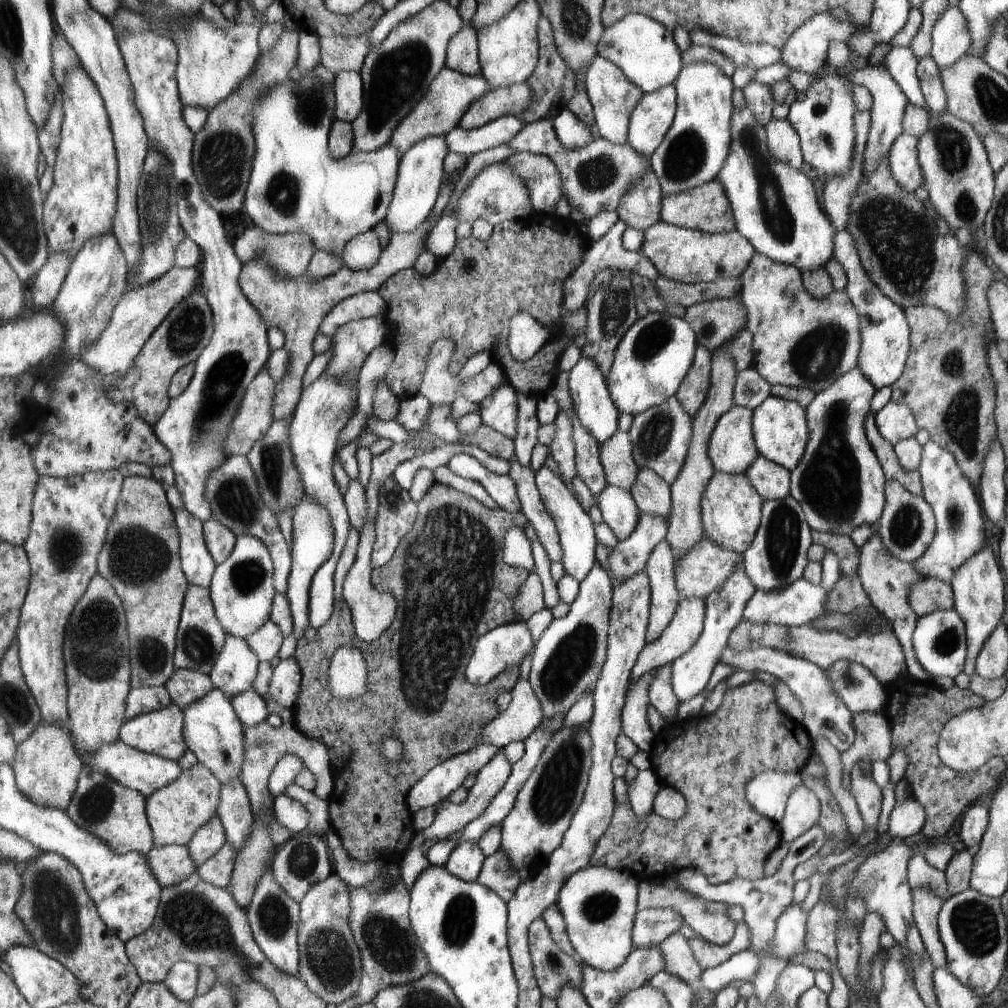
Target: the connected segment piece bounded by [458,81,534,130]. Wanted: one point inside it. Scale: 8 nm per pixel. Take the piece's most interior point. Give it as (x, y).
(513, 100)

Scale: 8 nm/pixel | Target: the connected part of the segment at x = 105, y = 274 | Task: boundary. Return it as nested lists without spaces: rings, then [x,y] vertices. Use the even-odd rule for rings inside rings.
[[[113,232],[102,234],[102,238],[90,238],[86,246],[76,254],[74,262],[49,311],[58,316],[66,328],[64,350],[74,358],[92,342],[98,340],[102,330],[106,330],[110,315],[118,300],[127,290],[128,262]]]

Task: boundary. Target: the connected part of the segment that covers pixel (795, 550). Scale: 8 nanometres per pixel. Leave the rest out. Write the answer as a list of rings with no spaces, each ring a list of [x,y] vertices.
[[[792,498],[765,500],[760,512],[760,526],[750,548],[742,554],[746,576],[756,586],[756,591],[772,592],[790,586],[802,578],[808,564],[808,549],[812,542],[812,527],[808,526],[802,506]]]

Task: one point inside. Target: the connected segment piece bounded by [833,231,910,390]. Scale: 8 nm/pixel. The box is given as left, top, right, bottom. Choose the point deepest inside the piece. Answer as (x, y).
(885, 335)

